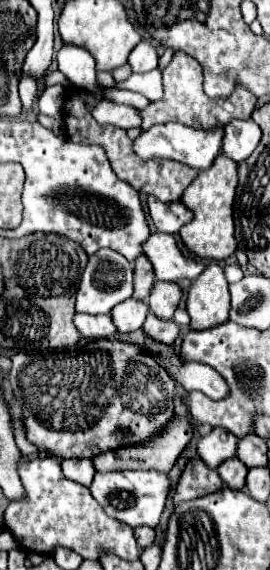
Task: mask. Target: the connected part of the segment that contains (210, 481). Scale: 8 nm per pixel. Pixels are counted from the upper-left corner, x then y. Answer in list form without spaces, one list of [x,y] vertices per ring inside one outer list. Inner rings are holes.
[[[191,459],[177,483],[175,503],[203,497],[207,493],[215,493],[221,487],[223,487],[223,479],[215,469],[209,469],[207,465],[203,465],[201,459]]]

